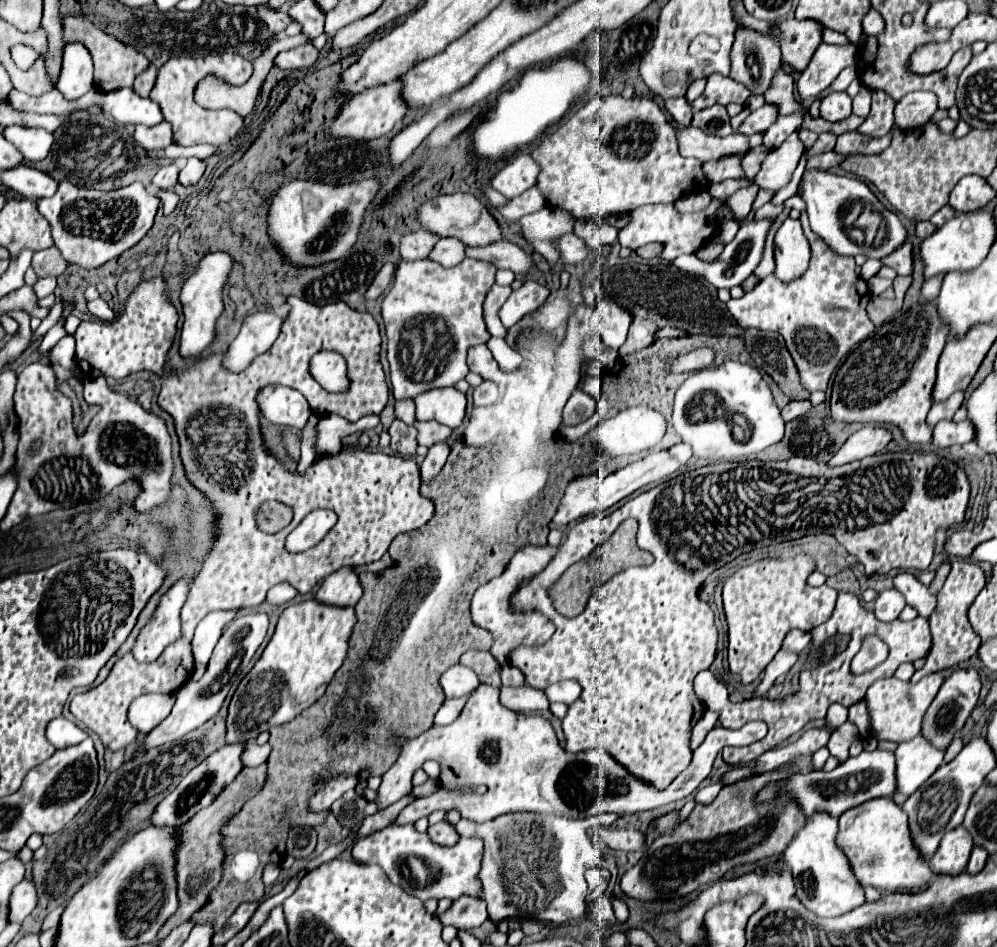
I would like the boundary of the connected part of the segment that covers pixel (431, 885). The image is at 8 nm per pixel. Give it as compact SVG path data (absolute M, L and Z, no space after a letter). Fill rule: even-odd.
M389 824L387 828L379 830L379 832L373 832L365 838L359 838L353 844L353 858L357 862L379 864L393 884L401 886L405 892L411 892L419 900L429 900L429 898L457 900L465 894L473 896L473 898L479 898L479 894L483 890L483 884L479 880L483 852L485 852L485 846L483 846L481 838L465 838L463 836L463 838L459 838L457 844L443 846L443 844L433 842L427 832L419 832L415 828L415 824ZM409 856L421 858L423 864L429 866L433 880L425 880L423 884L417 882L415 874L407 866Z

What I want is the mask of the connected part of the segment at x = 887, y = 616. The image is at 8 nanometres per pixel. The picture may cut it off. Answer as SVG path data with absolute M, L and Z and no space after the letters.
M891 588L891 590L883 590L877 600L875 600L875 616L883 622L889 622L889 620L895 620L901 610L905 608L905 598L899 590Z

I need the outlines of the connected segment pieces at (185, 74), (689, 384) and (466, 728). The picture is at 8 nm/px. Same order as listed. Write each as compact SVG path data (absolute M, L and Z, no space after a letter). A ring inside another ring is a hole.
M217 54L217 56L174 56L169 58L161 68L155 82L155 88L151 90L151 100L159 104L163 118L173 126L173 144L179 146L195 146L195 144L211 144L221 146L237 136L237 132L243 126L243 116L239 116L233 110L205 110L195 104L193 92L197 82L207 76L207 72L217 72L231 84L245 84L251 74L253 66L249 60L237 56L237 54Z
M723 362L715 370L699 370L691 374L677 390L673 404L673 428L681 436L685 444L691 446L693 456L713 462L727 462L737 456L751 456L763 452L767 446L779 442L783 438L783 418L779 416L779 408L773 402L771 390L763 380L761 372L755 366L741 362Z
M479 684L467 698L465 708L455 722L447 726L431 726L421 736L401 744L395 764L383 774L377 802L379 806L389 806L407 796L413 786L411 780L415 770L421 768L425 760L437 760L441 764L441 788L423 800L427 810L425 816L439 808L445 812L457 808L463 818L477 822L487 822L509 812L541 812L557 816L567 814L567 818L589 818L605 812L633 814L685 798L685 792L709 776L715 756L723 746L749 746L761 740L765 732L765 722L749 722L739 730L715 726L707 734L703 750L695 750L689 768L675 778L675 784L669 784L665 790L657 790L651 782L633 776L605 750L585 750L577 754L567 752L559 744L557 734L547 718L513 712L499 702L499 688L491 684ZM465 784L485 784L487 792L451 792L451 788Z

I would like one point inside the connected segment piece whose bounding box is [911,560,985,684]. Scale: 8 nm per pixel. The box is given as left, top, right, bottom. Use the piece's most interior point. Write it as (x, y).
(952, 644)

